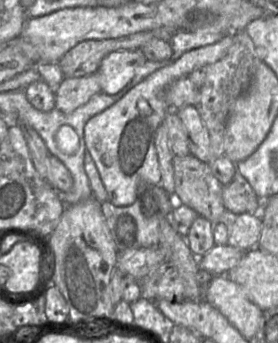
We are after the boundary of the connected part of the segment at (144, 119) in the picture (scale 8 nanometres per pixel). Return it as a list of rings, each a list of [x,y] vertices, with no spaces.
[[[227,34],[215,44],[187,51],[178,59],[169,60],[167,65],[147,76],[111,107],[87,121],[84,127],[85,145],[106,189],[107,201],[118,207],[129,206],[136,199],[139,181],[160,185],[161,172],[154,141],[157,128],[171,111],[165,101],[166,88],[194,69],[222,59],[232,42],[232,34]]]

